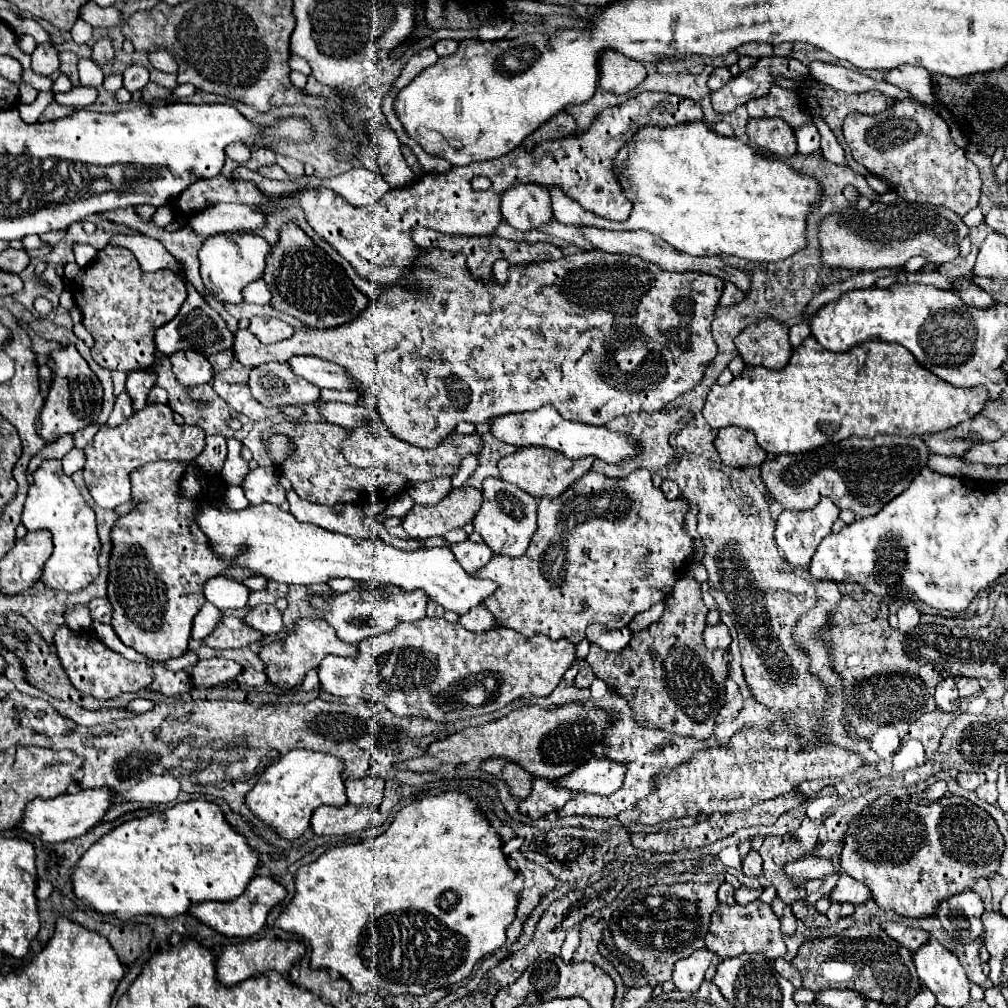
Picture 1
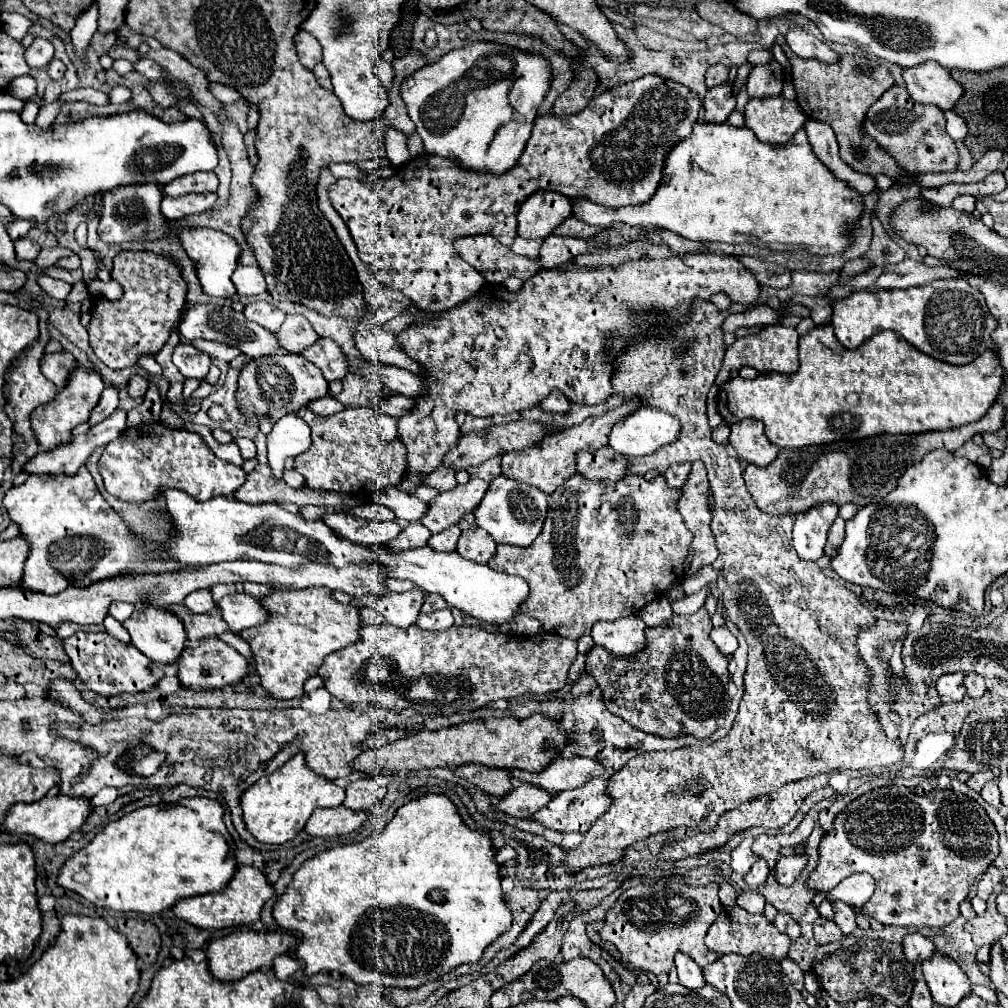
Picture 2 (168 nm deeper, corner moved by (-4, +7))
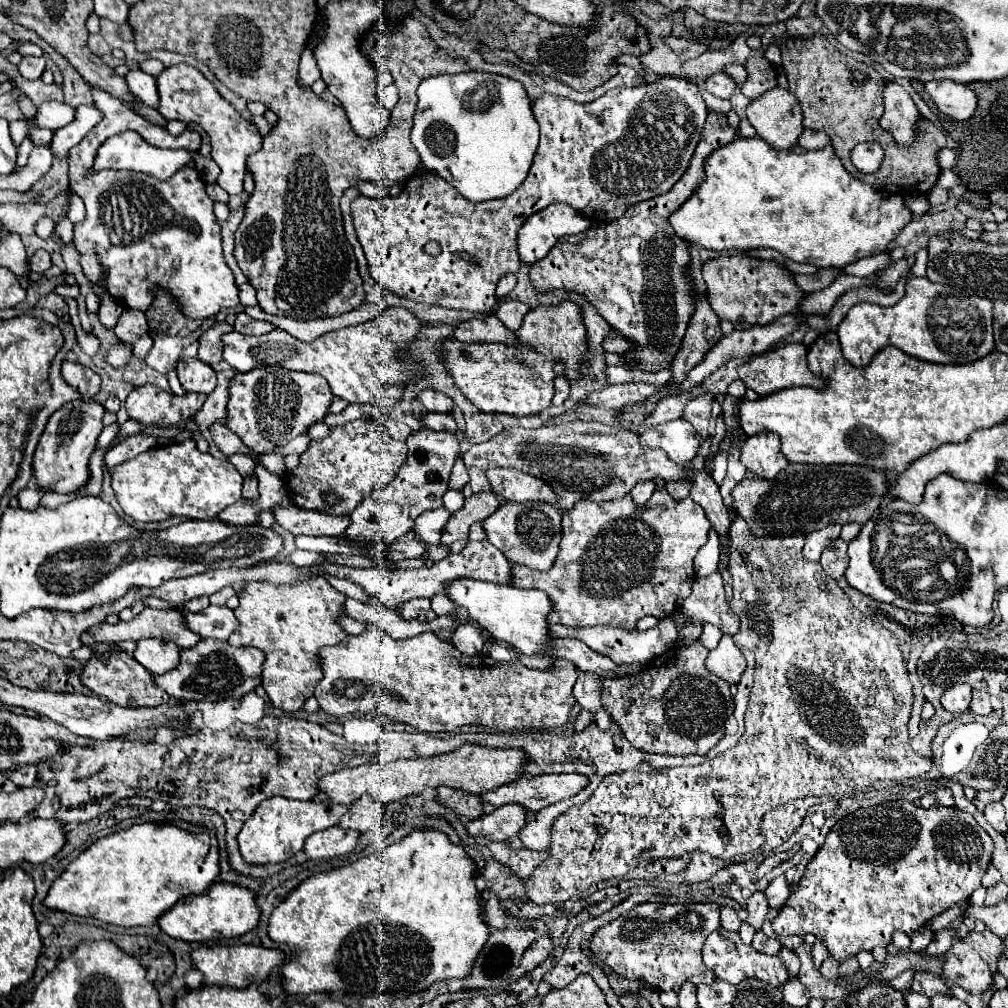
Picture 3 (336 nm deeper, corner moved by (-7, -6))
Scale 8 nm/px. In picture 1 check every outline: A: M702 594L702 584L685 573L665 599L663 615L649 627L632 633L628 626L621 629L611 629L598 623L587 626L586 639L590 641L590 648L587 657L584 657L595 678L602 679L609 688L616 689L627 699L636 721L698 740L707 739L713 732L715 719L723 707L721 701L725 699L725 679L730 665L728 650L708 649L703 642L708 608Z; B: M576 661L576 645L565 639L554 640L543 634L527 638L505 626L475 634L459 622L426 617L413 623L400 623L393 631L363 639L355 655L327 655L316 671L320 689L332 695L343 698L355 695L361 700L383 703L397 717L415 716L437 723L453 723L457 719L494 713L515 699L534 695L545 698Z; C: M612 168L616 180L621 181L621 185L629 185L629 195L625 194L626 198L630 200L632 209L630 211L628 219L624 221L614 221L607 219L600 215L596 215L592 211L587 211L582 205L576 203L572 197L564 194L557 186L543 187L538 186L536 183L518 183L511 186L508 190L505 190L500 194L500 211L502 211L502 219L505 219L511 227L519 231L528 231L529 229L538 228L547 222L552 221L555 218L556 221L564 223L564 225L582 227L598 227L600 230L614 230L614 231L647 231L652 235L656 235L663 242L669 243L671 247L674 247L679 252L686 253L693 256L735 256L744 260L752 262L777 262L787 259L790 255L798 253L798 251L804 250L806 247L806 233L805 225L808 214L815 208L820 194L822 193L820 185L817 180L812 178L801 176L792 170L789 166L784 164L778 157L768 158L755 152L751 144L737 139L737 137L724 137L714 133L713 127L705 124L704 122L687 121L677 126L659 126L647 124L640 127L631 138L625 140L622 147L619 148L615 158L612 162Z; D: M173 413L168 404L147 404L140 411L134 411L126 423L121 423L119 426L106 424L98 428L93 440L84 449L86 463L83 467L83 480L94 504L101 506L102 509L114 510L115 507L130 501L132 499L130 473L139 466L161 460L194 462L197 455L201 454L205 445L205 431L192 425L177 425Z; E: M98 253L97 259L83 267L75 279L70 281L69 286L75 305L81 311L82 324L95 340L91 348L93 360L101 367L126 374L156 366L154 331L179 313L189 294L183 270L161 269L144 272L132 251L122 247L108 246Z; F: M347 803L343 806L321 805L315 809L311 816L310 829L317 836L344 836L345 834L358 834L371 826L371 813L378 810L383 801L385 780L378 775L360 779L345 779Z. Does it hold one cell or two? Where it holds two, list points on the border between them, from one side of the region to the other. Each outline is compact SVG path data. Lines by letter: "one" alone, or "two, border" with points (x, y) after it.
A: two, border (632, 633), (630, 640), (618, 651), (607, 651), (597, 644), (590, 644)
B: one
C: two, border (547, 188), (550, 203), (554, 217)
D: one
E: one
F: two, border (347, 802), (352, 805), (370, 806), (374, 809)

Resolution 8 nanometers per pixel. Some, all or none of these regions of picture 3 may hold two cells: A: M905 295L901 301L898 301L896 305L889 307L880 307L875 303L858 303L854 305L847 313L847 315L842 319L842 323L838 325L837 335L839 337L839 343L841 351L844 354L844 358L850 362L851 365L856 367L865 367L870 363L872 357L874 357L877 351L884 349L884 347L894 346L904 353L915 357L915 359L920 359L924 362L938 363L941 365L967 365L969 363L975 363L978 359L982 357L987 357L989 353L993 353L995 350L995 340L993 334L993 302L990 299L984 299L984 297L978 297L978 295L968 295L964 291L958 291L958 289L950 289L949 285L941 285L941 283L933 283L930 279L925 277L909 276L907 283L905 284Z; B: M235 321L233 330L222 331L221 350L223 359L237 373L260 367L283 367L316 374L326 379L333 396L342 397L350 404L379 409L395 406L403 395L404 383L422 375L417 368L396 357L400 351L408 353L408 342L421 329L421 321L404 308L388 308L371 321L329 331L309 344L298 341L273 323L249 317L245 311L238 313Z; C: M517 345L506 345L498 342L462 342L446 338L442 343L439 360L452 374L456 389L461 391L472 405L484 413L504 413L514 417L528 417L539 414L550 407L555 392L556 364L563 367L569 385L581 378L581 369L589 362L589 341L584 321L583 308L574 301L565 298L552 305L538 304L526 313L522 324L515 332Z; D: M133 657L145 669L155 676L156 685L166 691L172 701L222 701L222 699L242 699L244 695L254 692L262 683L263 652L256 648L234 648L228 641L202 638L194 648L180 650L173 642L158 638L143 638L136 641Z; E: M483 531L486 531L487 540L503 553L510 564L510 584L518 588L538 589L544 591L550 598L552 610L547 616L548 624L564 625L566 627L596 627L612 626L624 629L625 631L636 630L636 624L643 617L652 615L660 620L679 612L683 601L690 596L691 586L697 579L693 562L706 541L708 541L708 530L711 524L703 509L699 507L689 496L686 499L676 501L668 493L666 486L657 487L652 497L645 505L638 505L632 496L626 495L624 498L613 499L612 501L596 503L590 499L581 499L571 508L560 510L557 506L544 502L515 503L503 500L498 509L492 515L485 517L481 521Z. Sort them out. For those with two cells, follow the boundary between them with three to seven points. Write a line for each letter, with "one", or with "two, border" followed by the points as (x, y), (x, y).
A: one
B: two, border (276, 328), (258, 335), (243, 334), (238, 330), (233, 330)
C: one
D: two, border (181, 650), (177, 665), (164, 674), (155, 676)
E: two, border (561, 510), (561, 539), (549, 567), (538, 570), (526, 564), (511, 563)

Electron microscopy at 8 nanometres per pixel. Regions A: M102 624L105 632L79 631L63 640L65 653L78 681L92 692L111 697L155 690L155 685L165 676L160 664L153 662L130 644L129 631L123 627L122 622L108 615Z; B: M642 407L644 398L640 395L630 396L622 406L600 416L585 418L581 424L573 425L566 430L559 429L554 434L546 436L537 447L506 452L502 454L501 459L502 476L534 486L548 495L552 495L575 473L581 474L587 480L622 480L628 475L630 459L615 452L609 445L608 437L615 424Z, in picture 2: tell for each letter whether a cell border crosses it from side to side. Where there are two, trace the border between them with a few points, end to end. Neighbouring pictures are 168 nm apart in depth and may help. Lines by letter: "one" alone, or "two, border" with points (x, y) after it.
A: two, border (105, 631), (117, 638), (129, 643)
B: two, border (608, 445), (602, 445), (592, 451), (581, 450), (575, 457), (576, 472)

